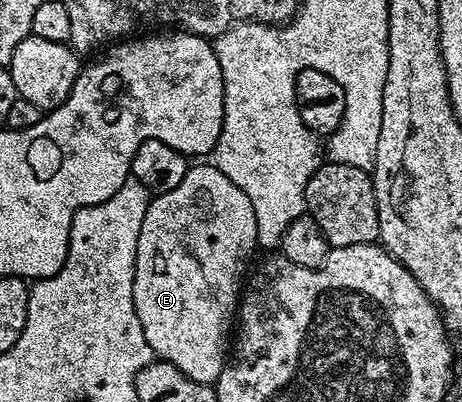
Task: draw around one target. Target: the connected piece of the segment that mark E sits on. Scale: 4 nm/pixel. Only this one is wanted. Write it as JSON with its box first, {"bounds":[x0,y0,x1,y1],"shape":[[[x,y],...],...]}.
{"bounds":[134,162,258,385],"shape":[[[211,162],[193,163],[189,167],[186,178],[182,178],[182,182],[178,182],[178,186],[174,186],[174,190],[166,190],[153,195],[149,199],[146,218],[142,218],[142,230],[138,234],[136,277],[134,278],[134,310],[138,310],[138,322],[142,322],[142,334],[146,334],[146,342],[150,342],[153,353],[159,359],[178,366],[178,370],[182,370],[182,374],[186,374],[186,378],[194,378],[194,382],[215,385],[217,378],[222,374],[226,363],[226,353],[230,348],[230,337],[234,332],[234,321],[238,316],[242,281],[246,276],[244,260],[251,258],[252,251],[257,251],[257,234],[258,226],[254,218],[254,206],[250,206],[250,198],[246,198],[246,194],[242,194],[242,190],[238,190],[238,186],[234,186],[234,182],[230,182],[230,178],[226,178],[226,174],[222,174],[222,170],[218,170],[215,164]]]}

